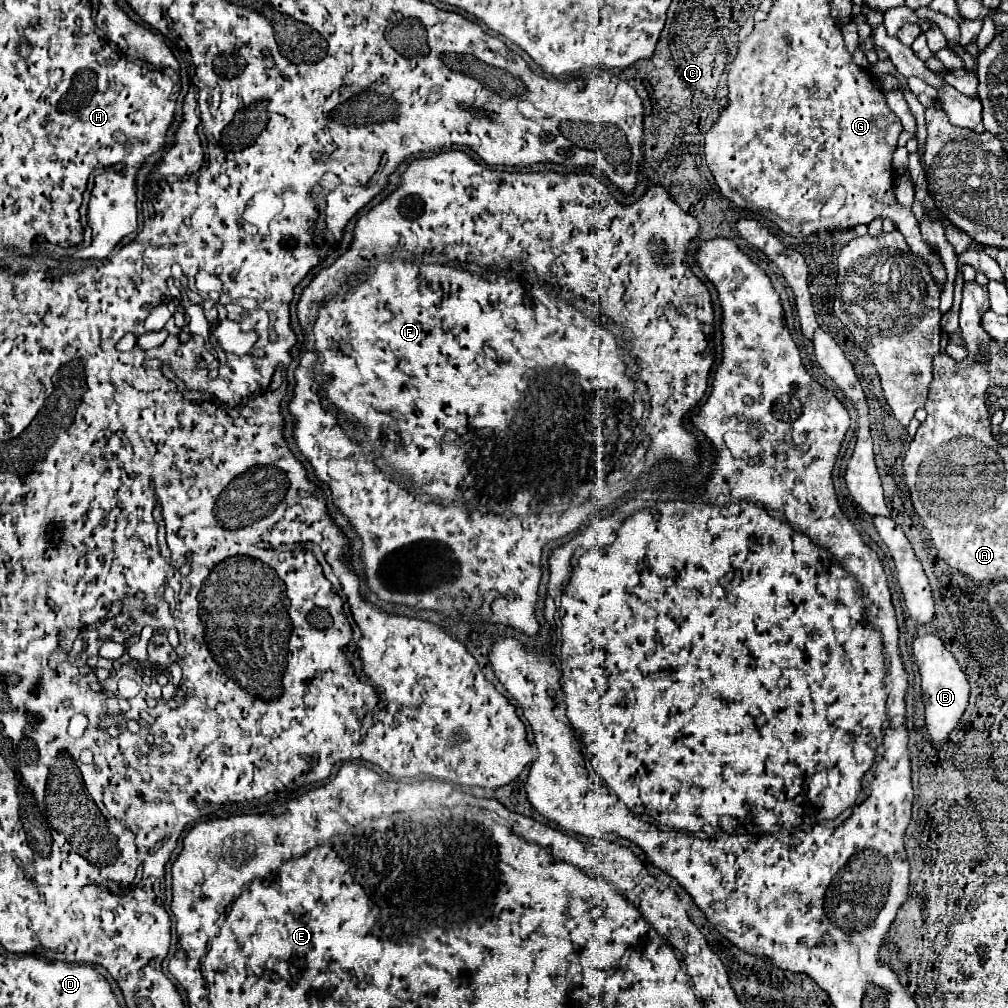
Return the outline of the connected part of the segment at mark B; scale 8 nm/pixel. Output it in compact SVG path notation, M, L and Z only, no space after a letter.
M920 635L912 641L912 655L916 657L916 665L920 671L920 687L922 687L922 703L924 703L924 719L926 731L934 741L944 741L946 735L958 725L966 705L968 705L968 681L954 655L944 647L944 643L932 635Z

